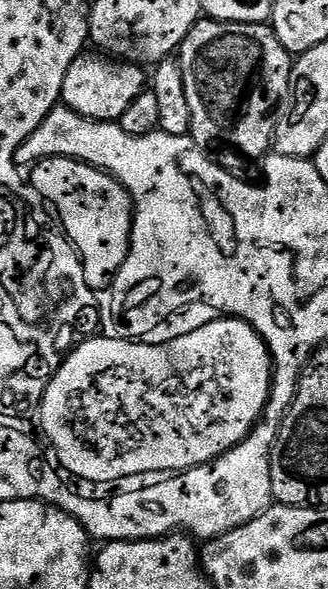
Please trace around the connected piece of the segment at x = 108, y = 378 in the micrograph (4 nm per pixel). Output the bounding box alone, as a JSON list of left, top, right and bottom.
[44,317,274,484]

